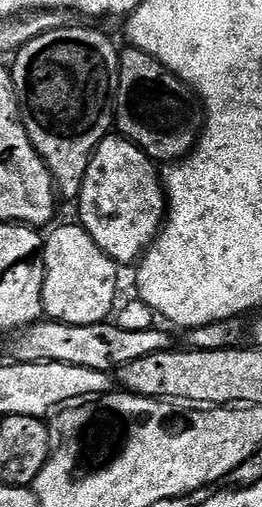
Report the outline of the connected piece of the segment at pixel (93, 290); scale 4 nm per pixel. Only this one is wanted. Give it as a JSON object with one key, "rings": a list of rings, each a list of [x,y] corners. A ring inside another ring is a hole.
{"rings":[[[79,223],[53,227],[44,242],[43,315],[63,324],[103,324],[117,307],[116,271],[118,265],[90,238]]]}

